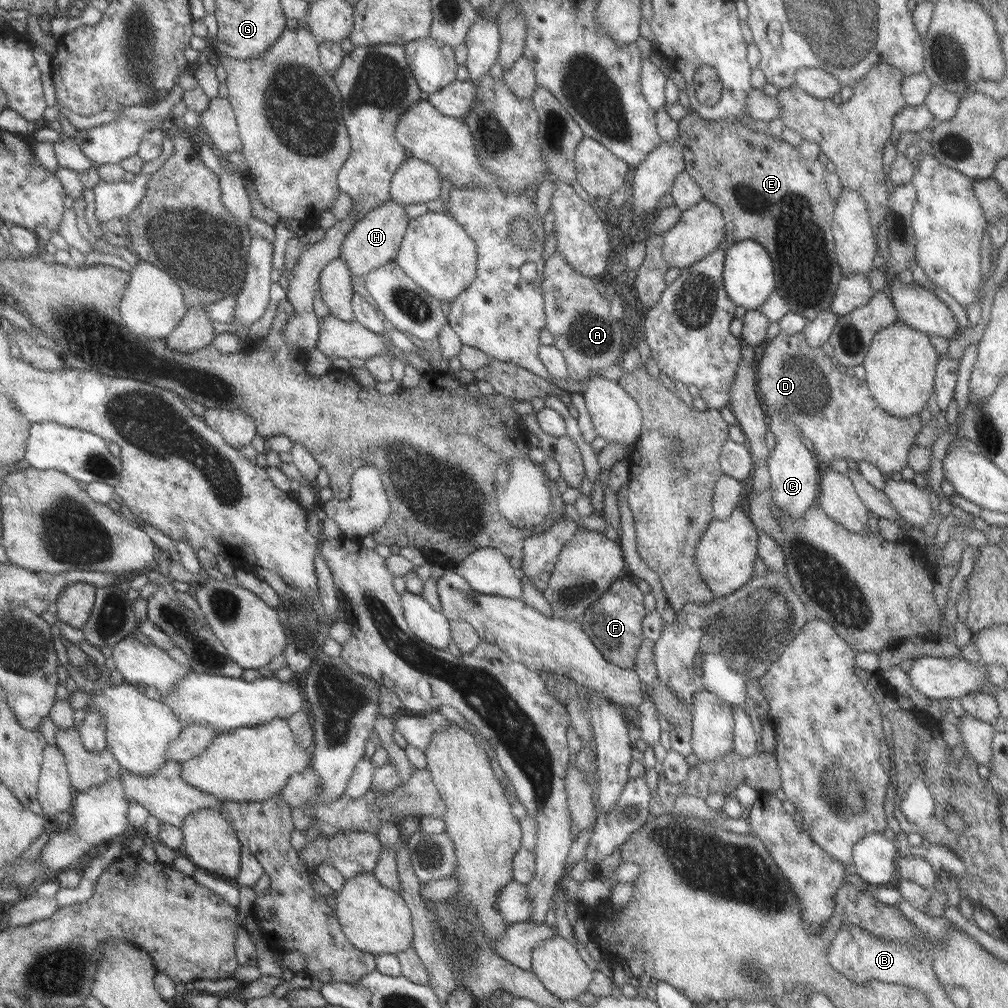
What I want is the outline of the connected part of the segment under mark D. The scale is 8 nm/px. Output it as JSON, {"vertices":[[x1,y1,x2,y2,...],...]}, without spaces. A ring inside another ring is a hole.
{"vertices":[[780,333,766,341,760,364,755,371,756,394,766,415,780,413,783,419,793,422,801,436,809,440,816,462,822,465,831,464,832,460,854,460,875,466,884,476,898,472,907,467,908,450,915,445,915,435,921,429,921,420,917,415,908,418,894,418,884,412,871,399,864,381,847,376,843,369,833,366,830,358,821,348,810,348,805,343,803,334]]}

